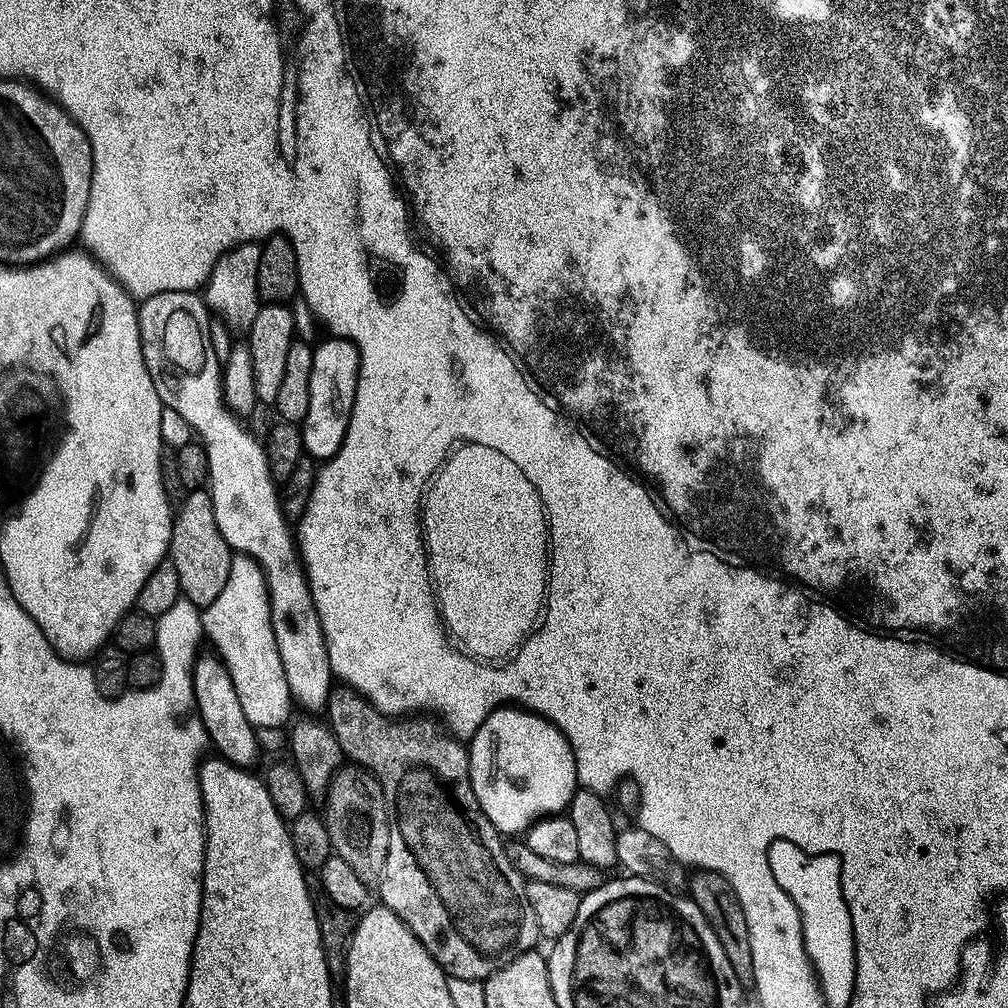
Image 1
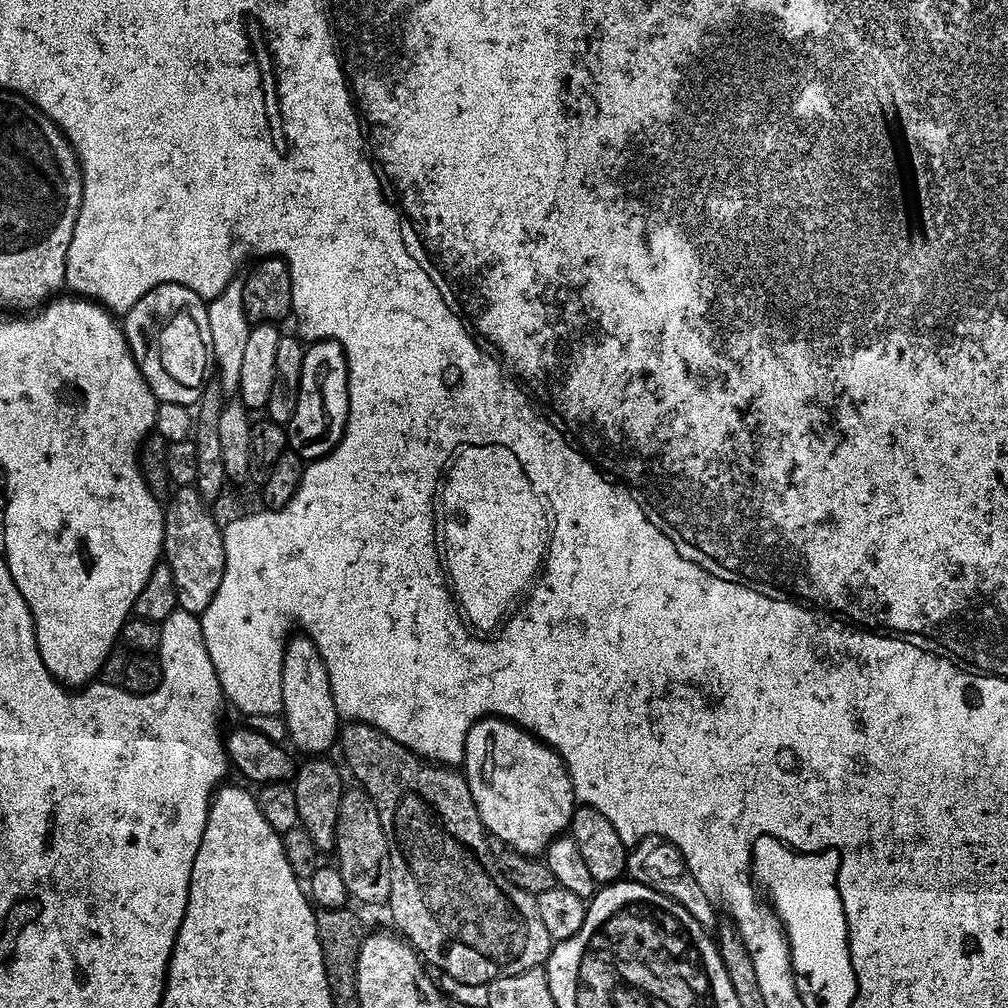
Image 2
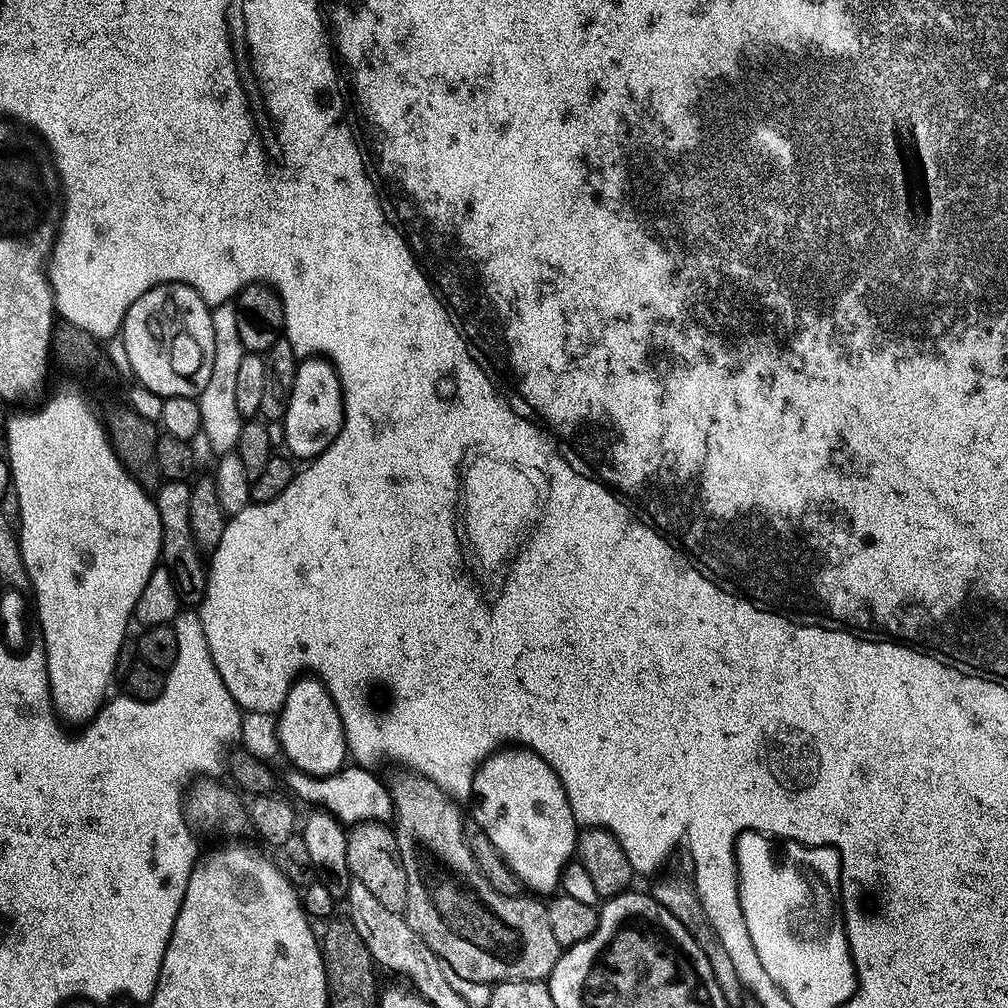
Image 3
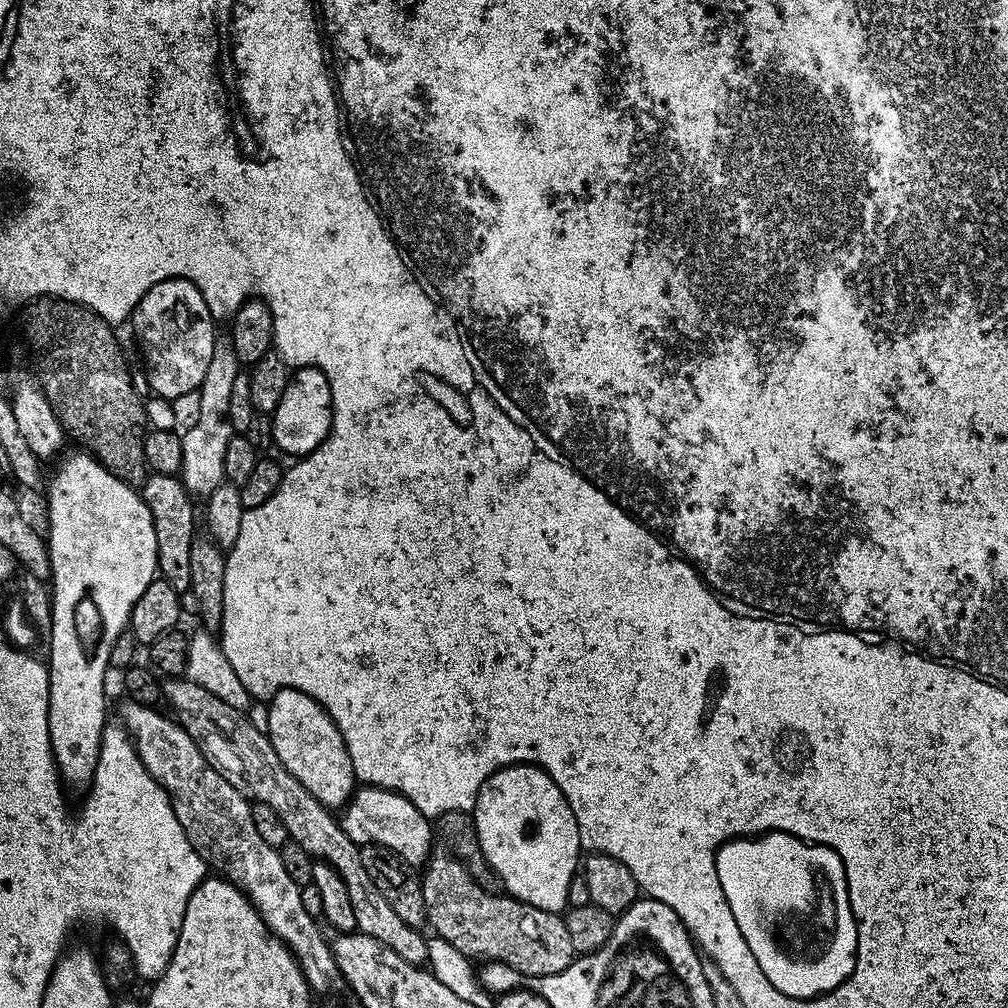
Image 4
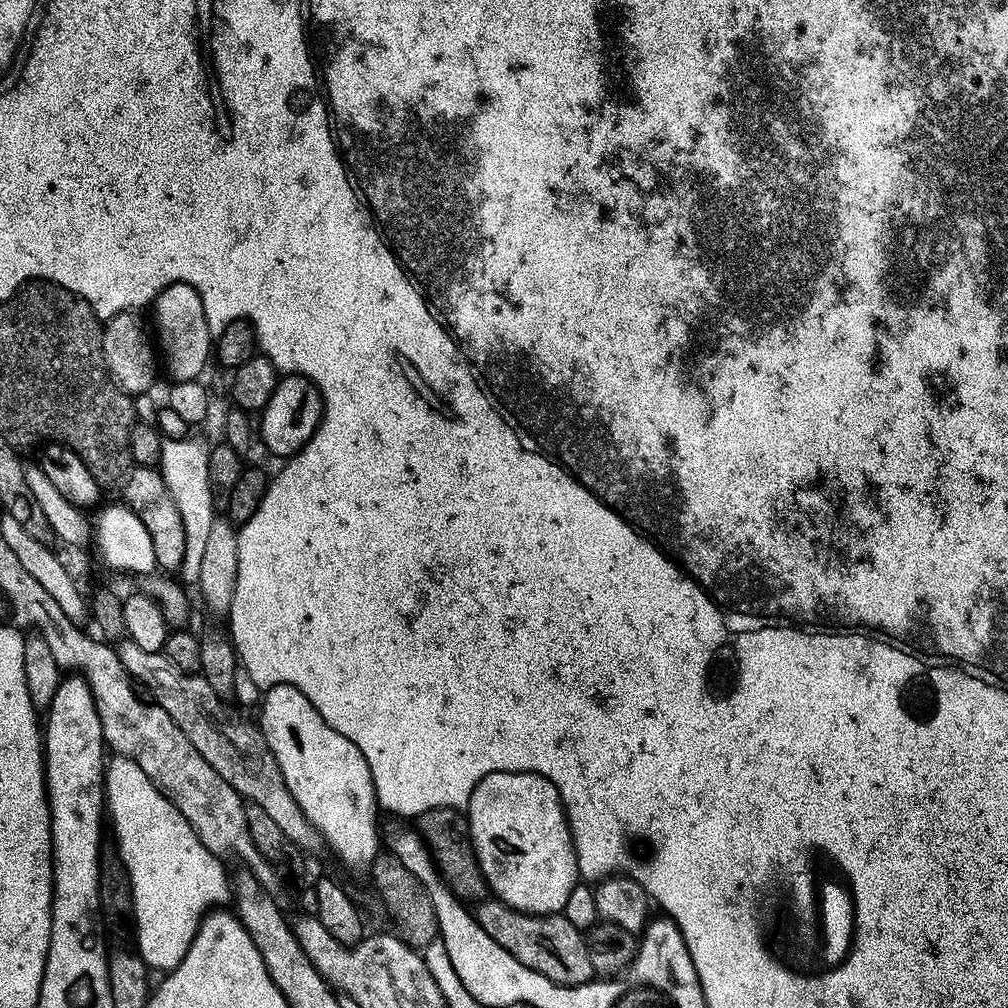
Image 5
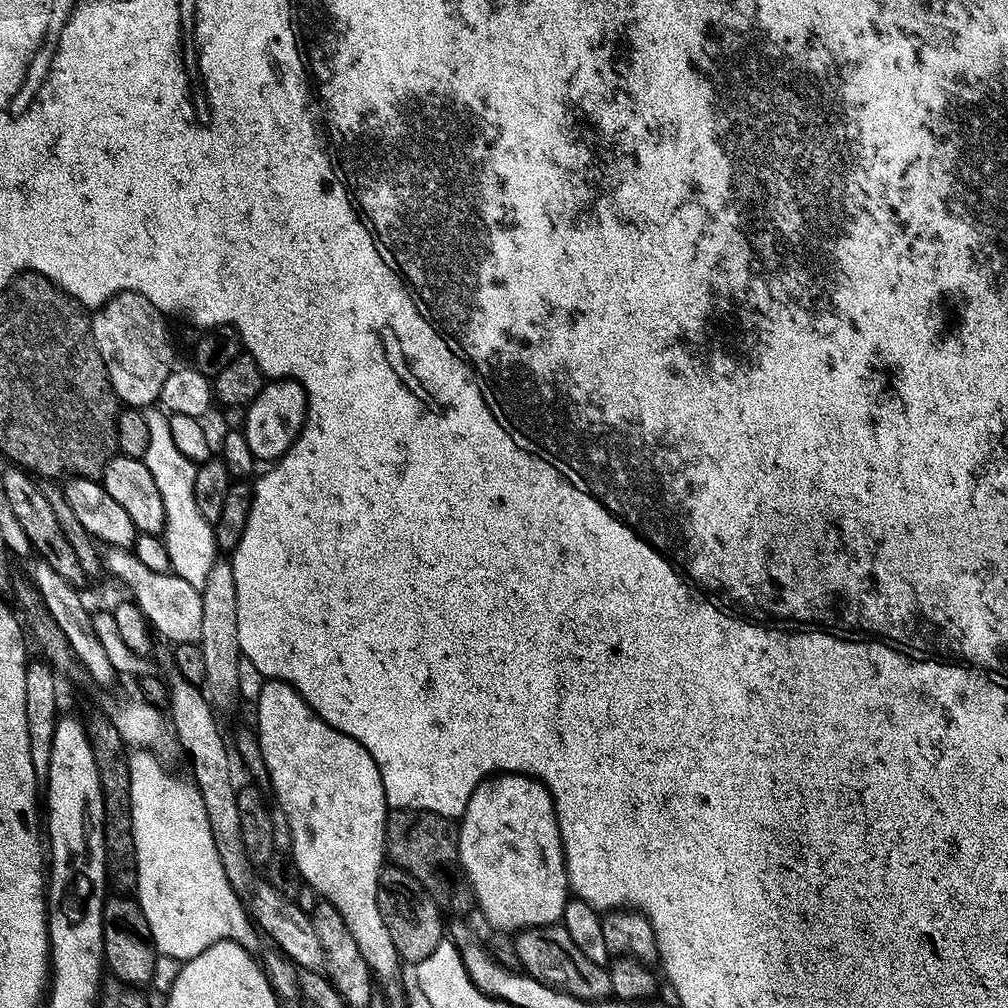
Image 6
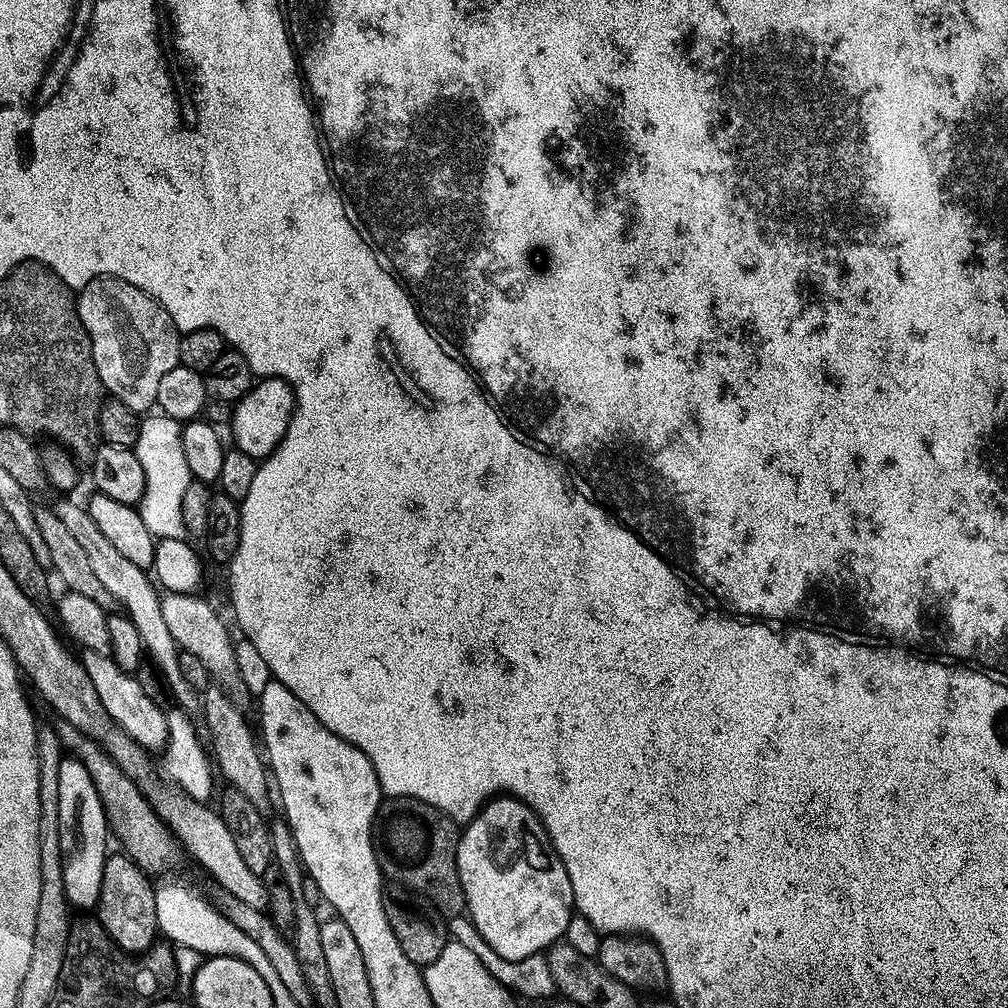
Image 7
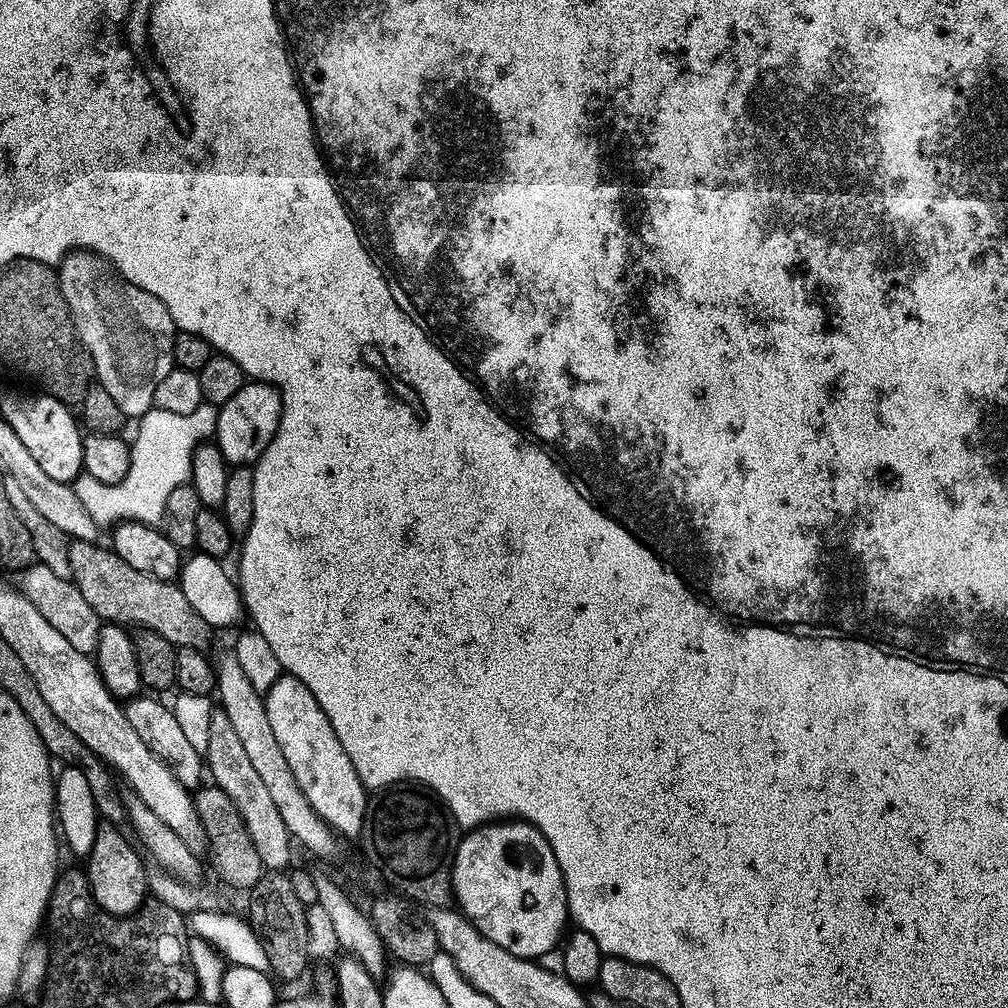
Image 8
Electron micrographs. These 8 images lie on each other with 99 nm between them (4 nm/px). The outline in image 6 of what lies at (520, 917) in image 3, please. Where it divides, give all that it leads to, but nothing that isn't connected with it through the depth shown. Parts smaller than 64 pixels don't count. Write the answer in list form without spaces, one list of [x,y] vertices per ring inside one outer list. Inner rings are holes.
[[[557,922],[543,924],[537,928],[525,928],[517,931],[515,936],[516,956],[520,959],[521,964],[519,967],[535,980],[540,980],[549,988],[556,988],[560,992],[575,996],[577,1000],[607,1000],[612,996],[612,983],[608,968],[598,962],[590,962],[590,958],[586,958],[586,954],[582,954],[582,950],[578,950],[578,946],[574,946],[574,941],[570,939],[570,934],[566,934],[563,923]]]

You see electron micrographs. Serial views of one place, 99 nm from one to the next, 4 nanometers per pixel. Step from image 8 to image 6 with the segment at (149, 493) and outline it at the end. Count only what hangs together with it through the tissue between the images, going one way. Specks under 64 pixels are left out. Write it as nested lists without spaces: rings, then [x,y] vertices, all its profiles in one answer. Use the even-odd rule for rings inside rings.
[[[149,411],[147,418],[150,446],[146,463],[150,474],[154,474],[154,482],[158,482],[158,494],[162,494],[162,506],[166,514],[162,540],[168,549],[170,568],[175,575],[186,578],[190,586],[202,589],[206,586],[206,578],[210,578],[210,570],[216,565],[218,549],[213,525],[206,518],[202,518],[198,511],[198,502],[194,500],[194,474],[197,465],[188,460],[174,444],[168,425],[169,417],[163,411]]]

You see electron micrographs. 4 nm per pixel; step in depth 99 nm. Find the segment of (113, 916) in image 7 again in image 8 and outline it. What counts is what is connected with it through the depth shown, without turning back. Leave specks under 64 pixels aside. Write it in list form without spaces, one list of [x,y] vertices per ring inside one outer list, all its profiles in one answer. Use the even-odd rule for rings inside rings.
[[[107,822],[97,827],[94,846],[86,857],[88,863],[86,875],[92,897],[99,908],[115,916],[133,916],[144,907],[146,897],[149,895],[149,873],[144,872],[144,864],[140,861],[141,853],[137,845],[135,843],[132,845],[120,831],[117,825]]]

